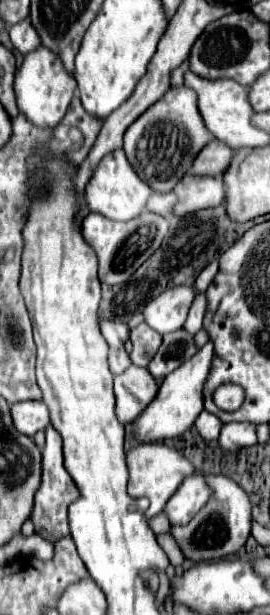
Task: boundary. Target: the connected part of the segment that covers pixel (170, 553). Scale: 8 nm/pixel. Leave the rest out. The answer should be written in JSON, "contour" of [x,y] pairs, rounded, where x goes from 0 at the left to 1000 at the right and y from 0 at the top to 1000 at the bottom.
{"contour":[[[633,865],[589,868],[581,878],[589,878],[589,885],[604,888],[604,894],[611,894],[611,901],[619,901],[630,917],[641,917],[641,920],[670,920],[670,917],[685,914],[663,885],[648,881],[648,875],[633,875]]]}

